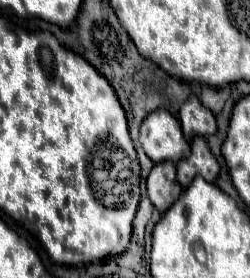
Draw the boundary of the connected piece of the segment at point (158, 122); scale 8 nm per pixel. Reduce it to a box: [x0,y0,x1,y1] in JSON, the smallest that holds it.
[139,107,189,163]

